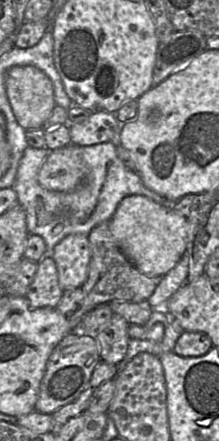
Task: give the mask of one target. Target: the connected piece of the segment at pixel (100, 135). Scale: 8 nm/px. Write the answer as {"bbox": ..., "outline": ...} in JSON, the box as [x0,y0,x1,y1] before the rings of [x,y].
{"bbox":[68,110,121,147],"outline":[[[104,110],[91,111],[87,119],[68,123],[71,144],[79,146],[90,146],[107,141],[114,142],[116,147],[120,133],[121,123],[115,113]]]}

